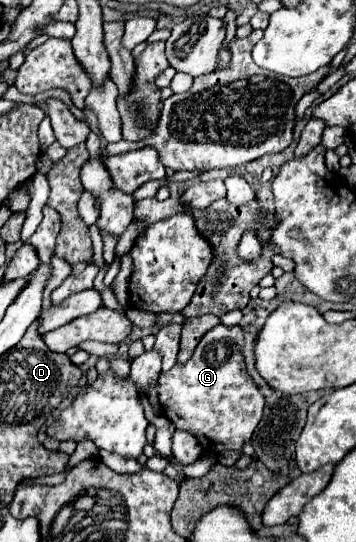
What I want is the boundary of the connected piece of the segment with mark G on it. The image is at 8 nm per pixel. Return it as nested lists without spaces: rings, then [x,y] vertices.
[[[217,324],[201,338],[187,364],[175,364],[159,376],[157,394],[163,414],[177,430],[193,434],[207,454],[221,454],[223,450],[241,452],[251,442],[263,416],[265,398],[247,374],[243,346],[245,332],[241,326]]]

